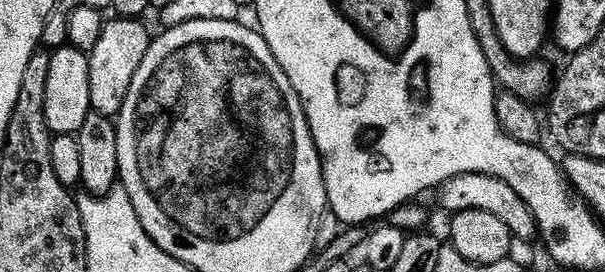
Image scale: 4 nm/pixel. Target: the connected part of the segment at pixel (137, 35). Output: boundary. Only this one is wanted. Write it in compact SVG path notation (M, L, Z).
M107 17L100 28L100 37L86 55L90 109L109 118L120 112L120 104L124 104L124 96L128 96L128 84L132 84L132 76L136 76L136 68L140 68L140 60L144 60L144 52L150 47L152 30L142 21L141 17Z

